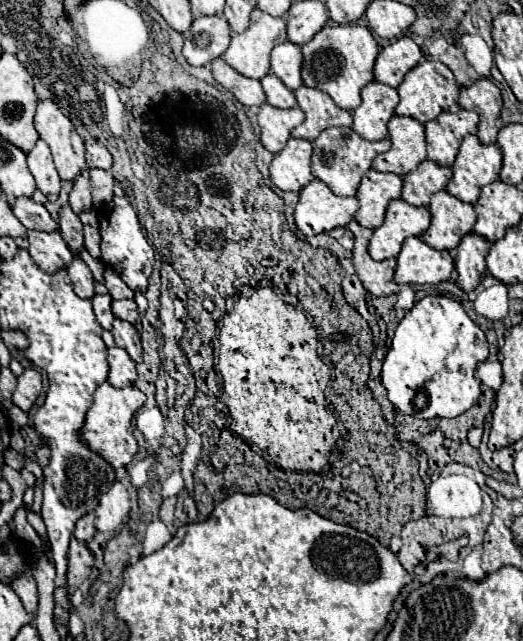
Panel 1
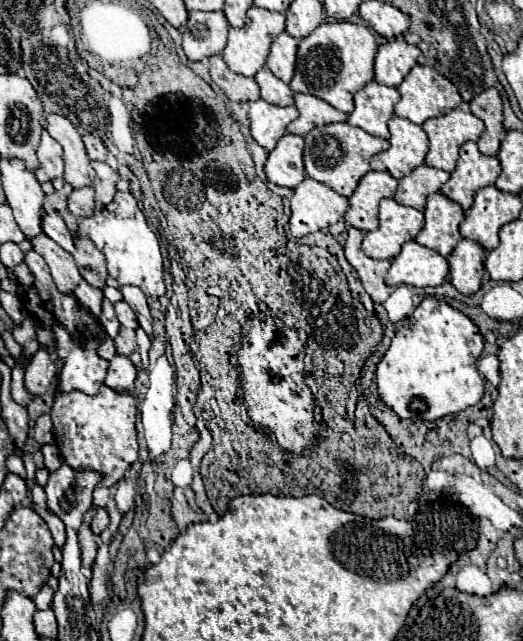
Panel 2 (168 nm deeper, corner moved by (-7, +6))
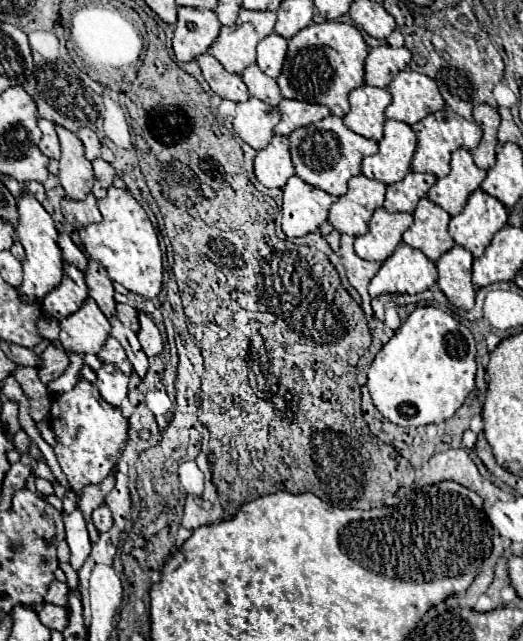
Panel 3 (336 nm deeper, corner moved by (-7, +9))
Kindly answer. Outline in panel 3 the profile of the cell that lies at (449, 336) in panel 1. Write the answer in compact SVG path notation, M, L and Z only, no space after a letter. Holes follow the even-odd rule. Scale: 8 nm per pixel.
M416 307L414 313L400 325L394 337L376 353L368 369L368 391L374 407L388 421L402 427L418 427L430 423L442 423L462 407L468 393L476 387L476 341L470 329L458 323L436 307Z

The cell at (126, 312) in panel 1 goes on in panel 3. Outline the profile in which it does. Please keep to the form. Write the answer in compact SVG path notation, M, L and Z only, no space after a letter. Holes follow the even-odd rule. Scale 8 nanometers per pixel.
M118 303L116 309L118 309L118 319L122 321L122 325L128 327L128 329L132 329L134 333L138 333L138 331L140 331L138 311L136 311L134 307L130 307L130 305L122 305L122 303Z

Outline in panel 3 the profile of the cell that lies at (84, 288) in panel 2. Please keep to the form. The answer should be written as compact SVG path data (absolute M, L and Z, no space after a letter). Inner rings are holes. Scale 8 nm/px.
M88 299L76 313L60 321L62 347L80 355L98 353L108 335L110 323L94 299Z

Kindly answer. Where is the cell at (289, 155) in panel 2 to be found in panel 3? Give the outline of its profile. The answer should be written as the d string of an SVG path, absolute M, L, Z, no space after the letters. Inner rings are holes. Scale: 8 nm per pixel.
M274 135L268 147L258 151L254 159L254 175L264 187L284 187L284 183L294 175L288 147L288 137Z

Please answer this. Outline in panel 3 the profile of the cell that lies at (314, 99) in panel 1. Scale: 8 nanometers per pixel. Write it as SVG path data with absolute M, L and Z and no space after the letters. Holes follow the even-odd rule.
M282 99L278 103L278 111L282 113L280 123L274 127L276 135L290 135L298 127L306 127L330 115L330 111L322 105L312 105L294 99Z

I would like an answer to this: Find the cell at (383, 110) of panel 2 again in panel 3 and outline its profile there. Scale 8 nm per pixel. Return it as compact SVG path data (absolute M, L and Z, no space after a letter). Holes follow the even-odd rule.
M362 85L350 91L350 111L344 117L344 125L372 141L380 141L384 131L384 109L390 105L392 95L388 89Z

